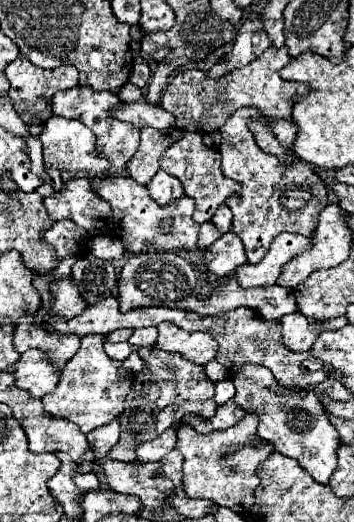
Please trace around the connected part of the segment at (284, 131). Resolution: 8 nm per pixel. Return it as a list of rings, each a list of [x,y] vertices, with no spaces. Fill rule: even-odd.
[[[287,120],[287,122],[275,122],[271,124],[271,130],[275,130],[275,134],[279,134],[279,138],[283,138],[283,142],[287,142],[287,146],[293,146],[295,134],[297,134],[297,126]]]

